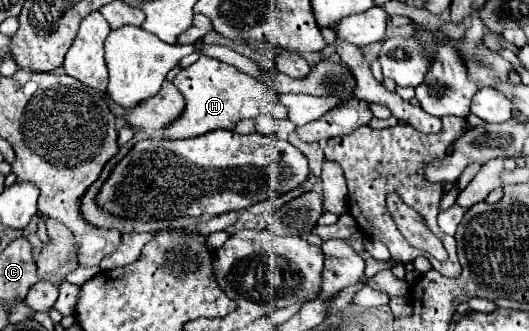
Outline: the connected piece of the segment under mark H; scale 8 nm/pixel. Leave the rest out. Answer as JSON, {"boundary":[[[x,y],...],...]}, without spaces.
{"boundary":[[[201,55],[201,59],[191,67],[181,69],[173,79],[173,83],[185,97],[185,109],[175,121],[163,127],[161,131],[163,139],[187,139],[187,137],[197,137],[215,129],[235,129],[235,125],[241,119],[245,117],[255,119],[259,115],[259,101],[265,101],[265,103],[279,101],[277,93],[269,89],[265,83],[245,75],[233,65],[227,65],[207,55]]]}

